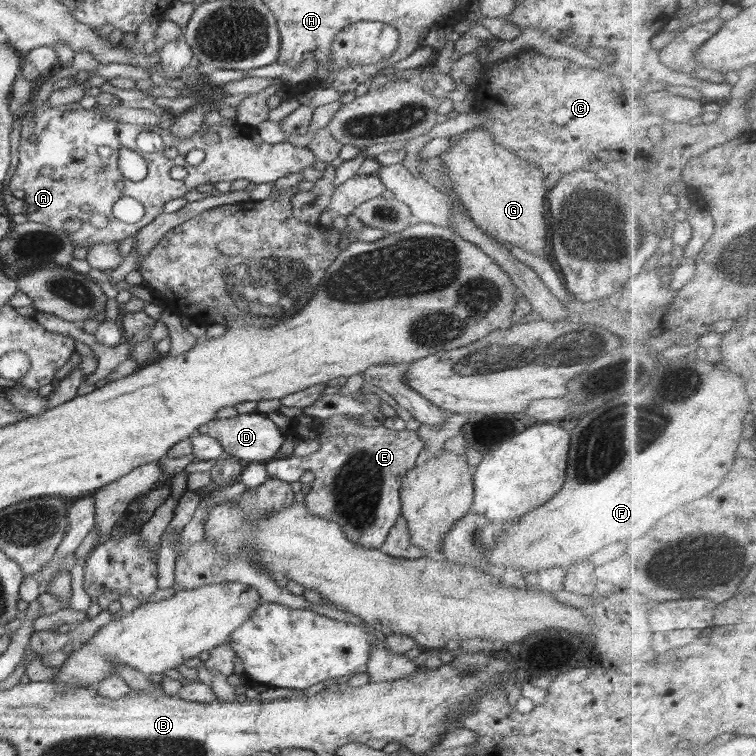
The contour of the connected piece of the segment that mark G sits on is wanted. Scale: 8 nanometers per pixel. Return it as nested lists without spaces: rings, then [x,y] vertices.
[[[469,129],[462,133],[456,142],[439,156],[451,178],[451,186],[467,209],[469,216],[484,232],[495,238],[510,242],[533,255],[548,258],[545,255],[546,234],[550,233],[546,212],[546,196],[549,191],[543,183],[543,174],[536,165],[516,156],[508,148],[494,142],[494,137],[486,129]]]

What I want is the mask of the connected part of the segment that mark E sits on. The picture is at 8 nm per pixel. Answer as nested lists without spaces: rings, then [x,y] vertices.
[[[296,414],[290,418],[286,429],[301,440],[310,438],[318,440],[320,449],[311,455],[291,455],[292,464],[288,464],[288,456],[284,460],[270,460],[266,464],[269,478],[293,483],[300,479],[306,471],[312,471],[316,479],[312,483],[312,489],[305,495],[305,505],[308,512],[317,517],[327,518],[337,522],[344,534],[357,545],[367,549],[381,549],[384,541],[388,538],[390,529],[396,524],[401,514],[401,500],[399,497],[400,486],[404,475],[414,468],[419,462],[419,454],[425,447],[424,441],[418,436],[417,431],[409,429],[393,430],[380,425],[378,427],[362,427],[358,420],[362,415],[335,415],[328,419],[319,420],[317,417]]]

